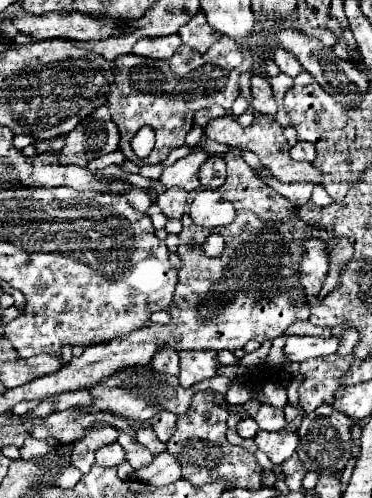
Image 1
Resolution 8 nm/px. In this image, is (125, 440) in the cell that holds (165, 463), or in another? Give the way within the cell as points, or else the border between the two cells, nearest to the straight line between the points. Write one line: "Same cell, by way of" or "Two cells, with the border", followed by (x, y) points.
Two cells, with the border (134, 469), (139, 469), (147, 466), (147, 464), (150, 464), (153, 461), (154, 455)

